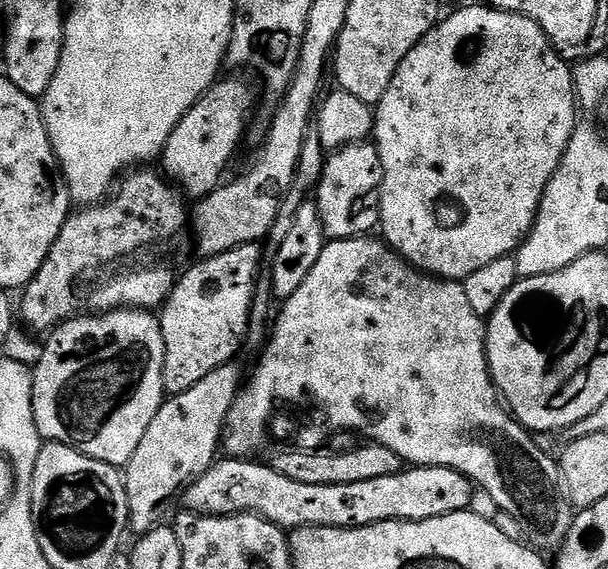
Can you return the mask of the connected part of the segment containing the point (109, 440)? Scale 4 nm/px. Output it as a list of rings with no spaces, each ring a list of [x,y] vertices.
[[[120,309],[90,314],[60,322],[46,336],[41,359],[33,367],[33,417],[44,440],[64,443],[82,455],[123,469],[137,445],[141,445],[141,437],[145,437],[165,398],[165,341],[158,318],[150,310]]]

